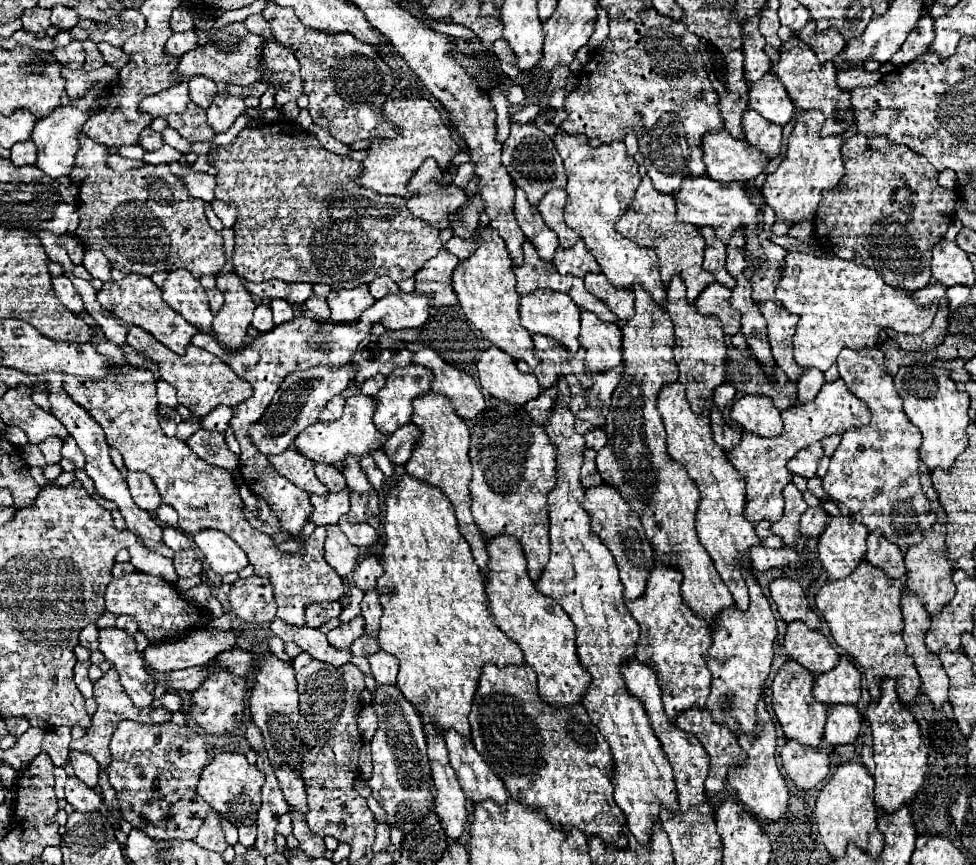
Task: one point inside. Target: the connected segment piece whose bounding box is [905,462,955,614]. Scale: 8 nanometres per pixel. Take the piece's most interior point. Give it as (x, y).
(928, 571)

